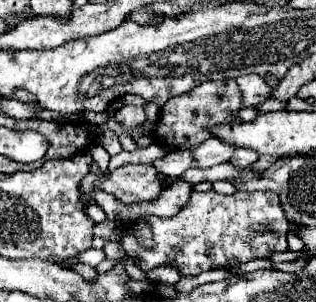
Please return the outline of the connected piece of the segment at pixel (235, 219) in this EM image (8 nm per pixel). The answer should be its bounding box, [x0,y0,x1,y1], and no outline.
[122,191,290,277]

